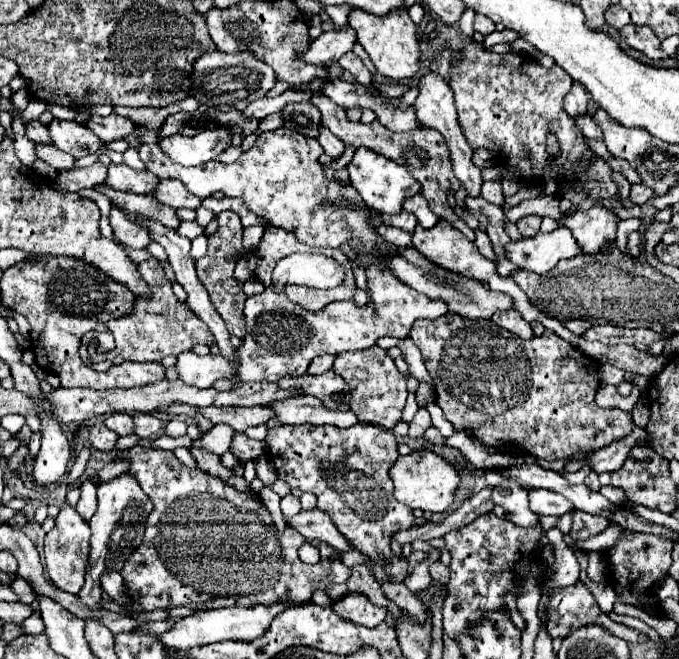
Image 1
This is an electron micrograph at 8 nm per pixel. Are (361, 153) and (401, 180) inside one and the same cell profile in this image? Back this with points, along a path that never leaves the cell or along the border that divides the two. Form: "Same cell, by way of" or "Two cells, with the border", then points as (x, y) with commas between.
Same cell, by way of (385, 172)

